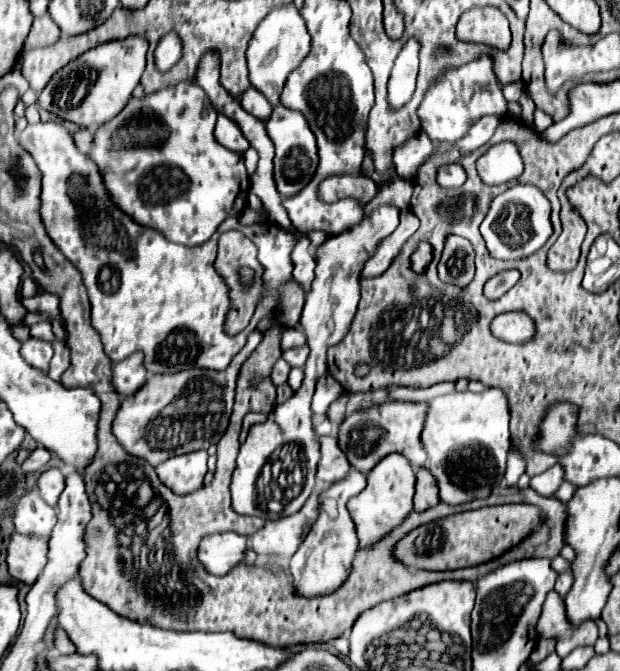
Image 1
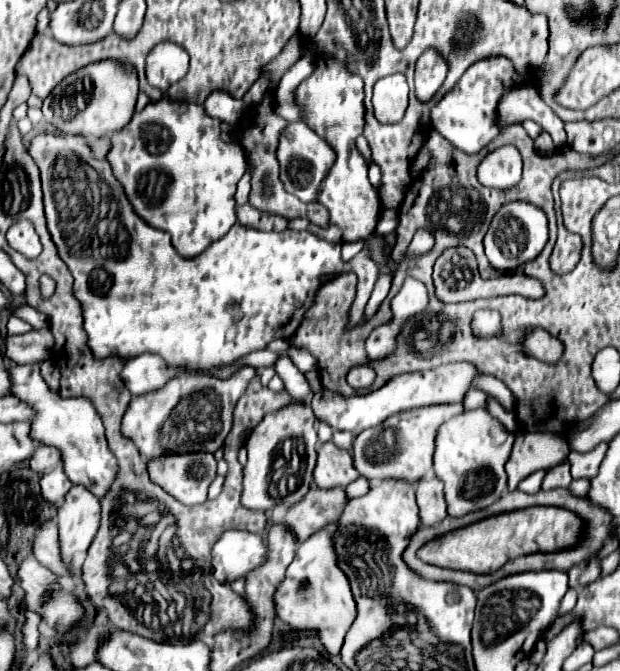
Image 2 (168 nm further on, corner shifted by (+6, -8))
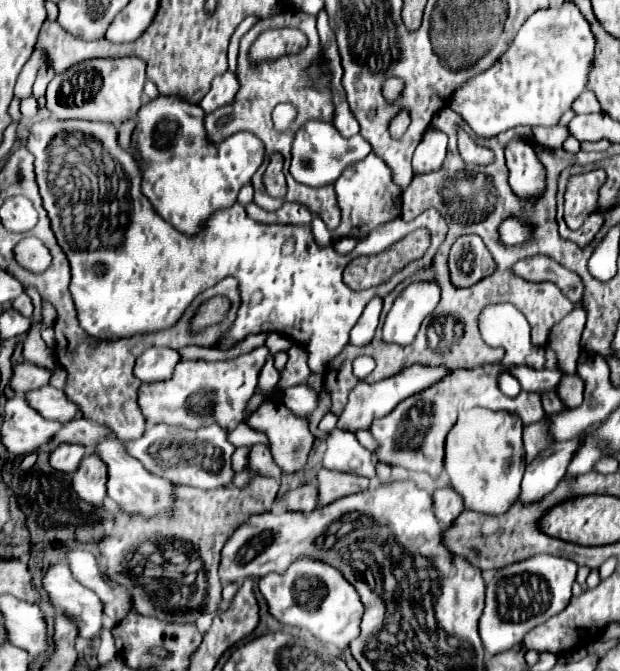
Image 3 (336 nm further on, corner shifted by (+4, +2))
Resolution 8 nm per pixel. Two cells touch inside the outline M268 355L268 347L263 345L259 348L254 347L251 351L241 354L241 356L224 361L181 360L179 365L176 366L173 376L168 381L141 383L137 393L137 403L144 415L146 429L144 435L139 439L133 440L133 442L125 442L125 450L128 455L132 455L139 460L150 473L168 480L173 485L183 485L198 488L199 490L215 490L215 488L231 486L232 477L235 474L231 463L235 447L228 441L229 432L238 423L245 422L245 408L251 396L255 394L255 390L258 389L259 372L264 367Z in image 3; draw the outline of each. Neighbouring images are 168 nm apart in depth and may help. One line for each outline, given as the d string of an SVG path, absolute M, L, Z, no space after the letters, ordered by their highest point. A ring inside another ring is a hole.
M263 345L224 361L181 360L168 381L141 383L137 403L146 427L163 423L187 430L209 425L232 429L245 422L245 408L258 389L259 372L268 355L268 347Z
M164 425L146 427L144 435L133 442L125 442L125 450L139 460L153 475L168 480L173 485L183 485L199 490L231 486L233 474L232 453L235 447L228 441L231 429L209 425L199 430Z

